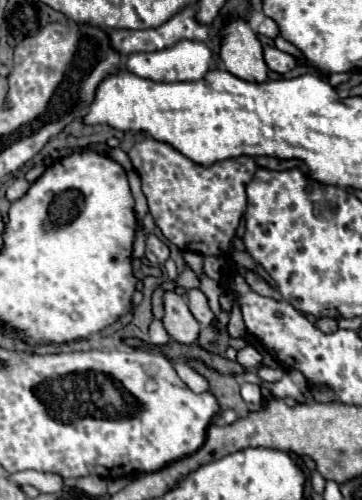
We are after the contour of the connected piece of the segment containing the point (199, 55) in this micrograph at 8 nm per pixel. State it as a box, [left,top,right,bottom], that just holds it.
[126,40,212,82]

